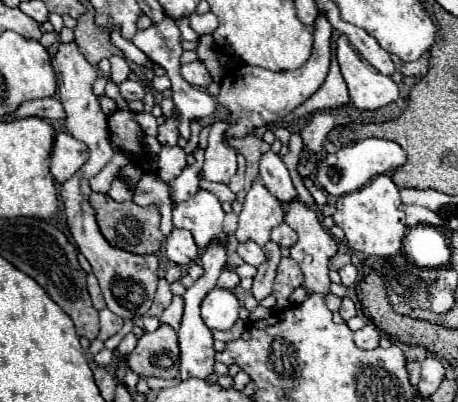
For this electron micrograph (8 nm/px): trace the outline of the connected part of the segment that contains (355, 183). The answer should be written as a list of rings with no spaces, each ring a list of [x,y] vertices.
[[[368,138],[354,146],[344,146],[338,152],[326,154],[324,158],[320,158],[316,166],[316,180],[322,186],[322,190],[328,192],[330,196],[344,196],[354,190],[360,190],[368,180],[380,174],[394,172],[404,162],[406,162],[406,154],[396,142],[384,140],[384,138]]]

